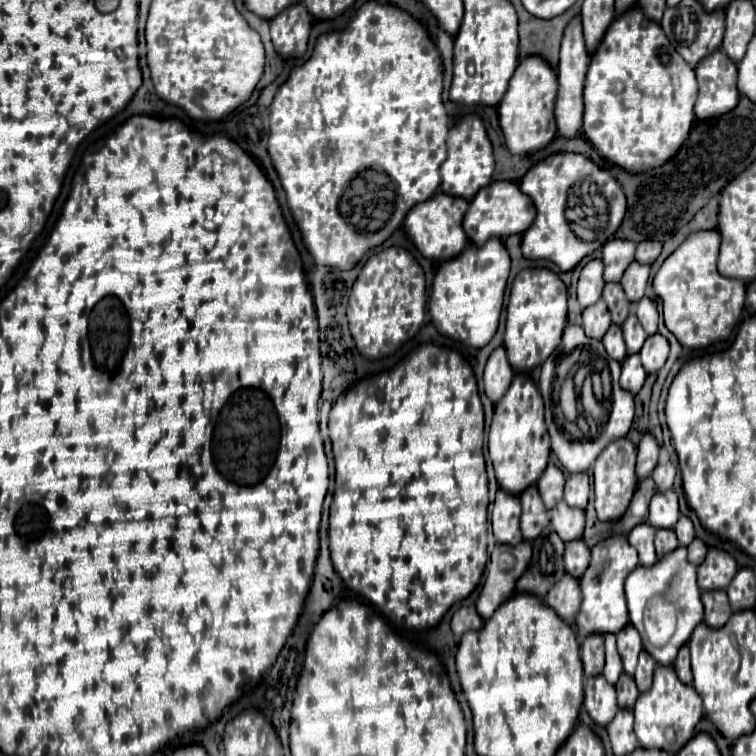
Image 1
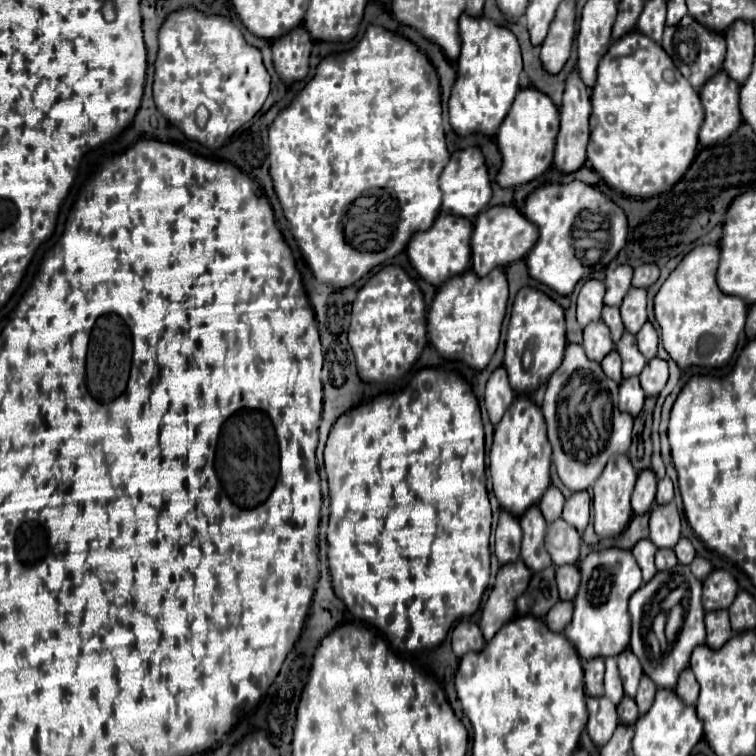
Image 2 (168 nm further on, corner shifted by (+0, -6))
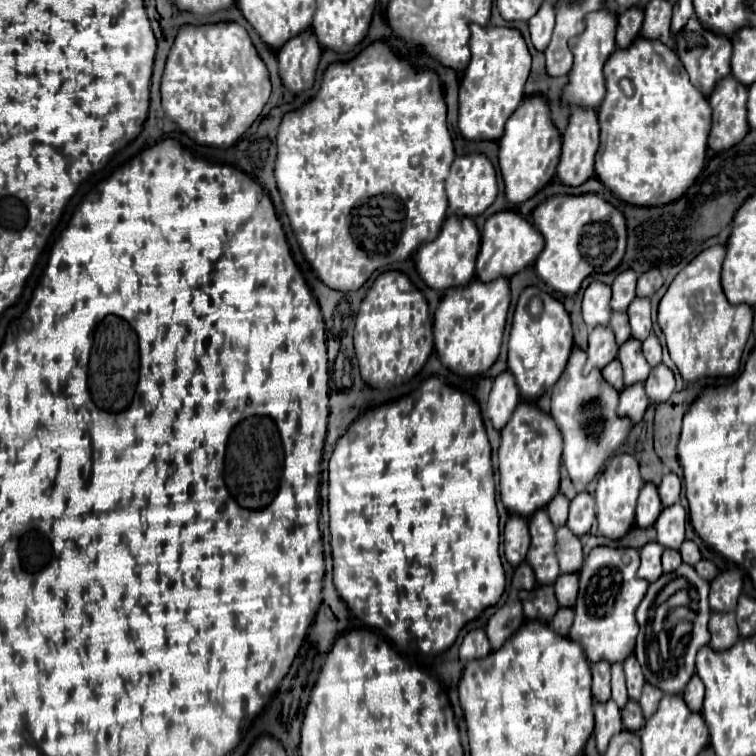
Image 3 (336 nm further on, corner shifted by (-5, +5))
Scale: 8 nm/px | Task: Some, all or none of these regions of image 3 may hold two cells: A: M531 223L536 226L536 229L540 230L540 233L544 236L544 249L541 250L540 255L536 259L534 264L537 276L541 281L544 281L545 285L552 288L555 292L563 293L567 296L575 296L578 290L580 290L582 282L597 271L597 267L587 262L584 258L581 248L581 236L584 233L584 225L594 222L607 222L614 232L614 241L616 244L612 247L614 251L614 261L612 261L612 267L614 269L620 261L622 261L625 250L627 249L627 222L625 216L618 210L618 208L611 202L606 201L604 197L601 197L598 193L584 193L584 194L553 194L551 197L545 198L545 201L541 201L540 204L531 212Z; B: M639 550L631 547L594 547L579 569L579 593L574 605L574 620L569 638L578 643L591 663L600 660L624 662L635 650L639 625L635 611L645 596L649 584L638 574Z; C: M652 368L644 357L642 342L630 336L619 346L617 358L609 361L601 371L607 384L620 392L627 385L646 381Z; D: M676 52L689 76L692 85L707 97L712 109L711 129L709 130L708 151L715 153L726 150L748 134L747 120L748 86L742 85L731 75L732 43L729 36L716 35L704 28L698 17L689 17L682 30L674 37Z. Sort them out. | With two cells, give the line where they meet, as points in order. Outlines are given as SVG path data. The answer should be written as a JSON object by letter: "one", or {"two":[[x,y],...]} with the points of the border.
{"A":"one","B":"one","C":{"two":[[617,358],[622,369],[622,379],[625,385]]},"D":{"two":[[730,74],[723,76],[715,83],[708,97]]}}

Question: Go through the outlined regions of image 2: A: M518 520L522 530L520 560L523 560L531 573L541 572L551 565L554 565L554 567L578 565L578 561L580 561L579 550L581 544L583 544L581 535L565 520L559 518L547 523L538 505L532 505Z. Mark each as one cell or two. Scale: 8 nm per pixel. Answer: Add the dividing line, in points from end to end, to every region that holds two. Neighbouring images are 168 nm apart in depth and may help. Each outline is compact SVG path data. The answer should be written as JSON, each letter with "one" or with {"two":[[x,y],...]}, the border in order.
{"A":{"two":[[548,523],[545,535],[545,548],[552,564]]}}

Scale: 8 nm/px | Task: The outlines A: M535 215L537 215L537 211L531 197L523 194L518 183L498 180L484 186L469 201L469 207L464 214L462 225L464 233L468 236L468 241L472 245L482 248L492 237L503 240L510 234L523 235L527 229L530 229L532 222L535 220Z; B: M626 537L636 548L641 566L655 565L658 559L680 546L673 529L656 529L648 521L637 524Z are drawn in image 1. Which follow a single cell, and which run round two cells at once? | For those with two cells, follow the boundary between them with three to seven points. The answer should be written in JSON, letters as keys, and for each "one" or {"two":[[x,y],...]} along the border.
{"A":"one","B":{"two":[[656,529],[653,543],[657,559]]}}

